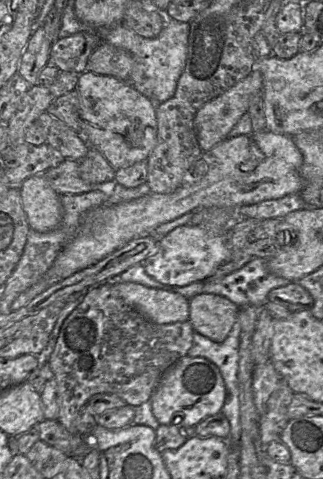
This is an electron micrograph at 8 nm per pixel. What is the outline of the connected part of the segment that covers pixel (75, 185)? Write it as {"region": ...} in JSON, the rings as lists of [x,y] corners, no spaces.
{"region":[[[65,159],[58,166],[48,169],[43,174],[59,195],[81,194],[93,189],[93,184],[80,177],[79,161]]]}

